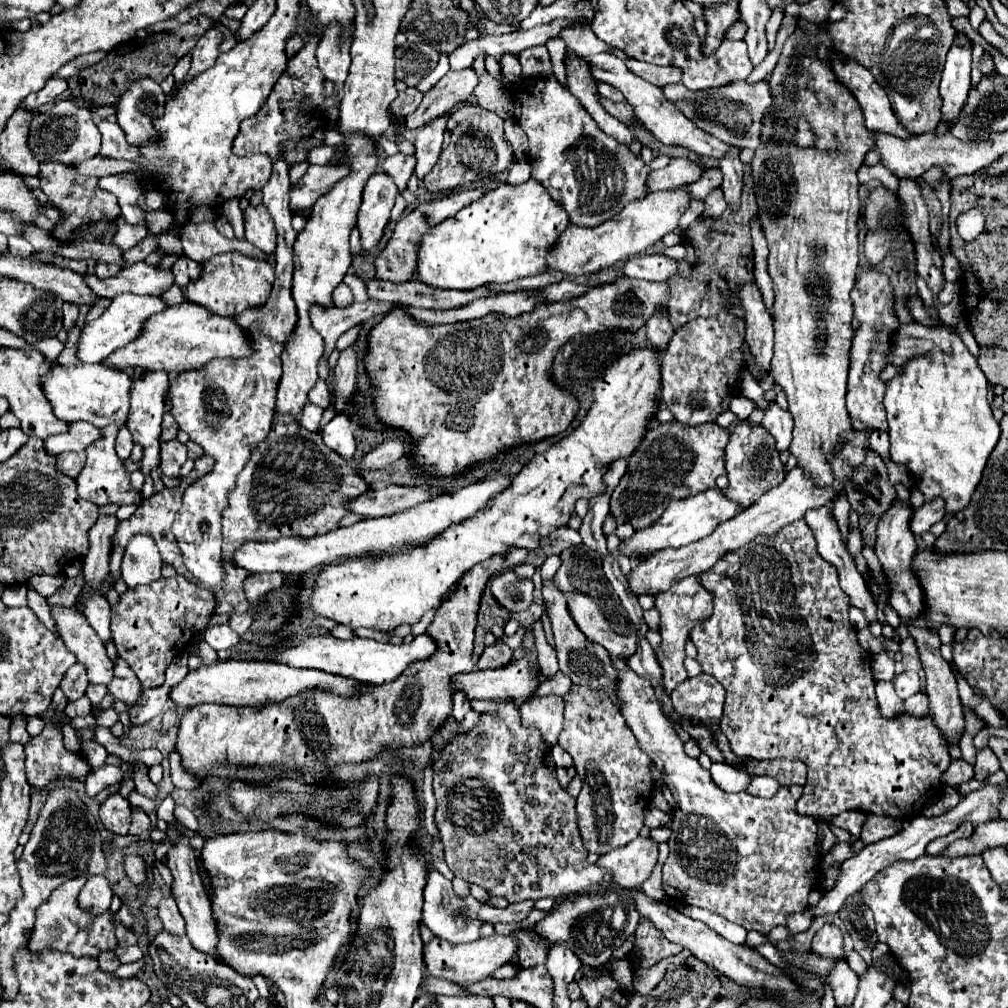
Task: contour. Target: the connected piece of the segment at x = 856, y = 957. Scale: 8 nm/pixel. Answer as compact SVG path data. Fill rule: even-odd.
M852 950L852 952L850 952L850 956L848 956L848 960L846 960L846 962L848 962L848 966L850 966L858 976L866 974L866 968L868 968L868 966L866 966L866 964L864 964L864 960L860 958L860 954L856 954L856 950Z

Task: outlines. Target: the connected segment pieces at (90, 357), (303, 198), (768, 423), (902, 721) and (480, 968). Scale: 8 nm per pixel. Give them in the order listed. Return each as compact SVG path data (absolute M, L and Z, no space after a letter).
M120 294L116 296L98 320L84 322L82 332L80 332L80 340L78 340L78 348L76 348L76 358L80 362L84 362L84 364L102 362L114 350L118 350L120 346L132 342L132 338L140 336L140 326L144 322L144 318L157 314L160 310L165 310L166 308L167 305L162 302L160 296L135 294Z
M332 162L326 166L314 166L310 164L308 172L300 178L298 184L292 186L290 190L290 206L292 210L306 210L312 208L314 202L328 194L340 178L348 176L348 166L340 166L340 162Z
M770 402L768 410L764 412L762 426L774 436L778 452L788 450L792 442L792 416L788 414L788 410L782 410L780 406L776 406L776 402Z
M804 520L794 522L794 526L784 526L772 536L762 536L756 542L752 542L752 548L740 548L738 562L736 564L716 564L708 570L710 586L706 588L714 596L714 614L700 622L696 630L690 632L690 640L698 650L698 662L702 666L704 674L714 676L726 690L726 704L724 704L724 716L720 720L720 730L730 742L730 750L736 754L738 762L746 760L774 760L774 758L796 758L808 766L808 780L804 784L804 794L796 802L796 812L802 816L812 816L818 822L830 822L834 816L846 812L846 810L860 810L860 812L872 812L878 816L892 816L892 818L912 818L916 816L924 802L932 798L940 790L940 778L950 766L952 758L948 754L948 742L940 734L940 730L932 724L930 718L914 718L910 714L900 714L894 720L884 718L878 712L876 704L876 692L874 692L874 678L870 670L872 656L858 644L856 640L856 628L850 624L848 618L848 596L844 590L840 590L836 570L828 566L820 554L816 552L816 540L812 538L812 530L808 530L808 524Z
M492 934L470 944L450 944L442 938L434 938L428 944L424 944L424 964L432 976L448 978L460 986L468 986L472 982L478 982L480 978L488 978L496 968L506 964L516 954L516 946L518 942L514 936L500 934Z

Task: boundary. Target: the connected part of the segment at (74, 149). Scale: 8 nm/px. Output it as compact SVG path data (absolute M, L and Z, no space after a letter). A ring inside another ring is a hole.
M72 100L56 102L48 112L38 114L30 124L28 146L38 162L64 162L78 164L88 158L98 156L100 132L92 120L90 110L76 106Z

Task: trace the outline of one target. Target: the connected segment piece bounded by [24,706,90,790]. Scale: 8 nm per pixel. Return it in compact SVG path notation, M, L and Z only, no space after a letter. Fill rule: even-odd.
M50 706L50 710L46 710L44 714L40 714L40 718L46 722L44 730L36 736L30 738L24 744L26 750L26 778L28 784L34 790L44 790L52 780L60 780L60 778L70 778L70 780L78 780L78 782L86 782L86 776L90 774L90 764L86 762L86 758L82 756L82 752L72 752L64 746L62 740L62 730L58 724L58 716L54 706Z

